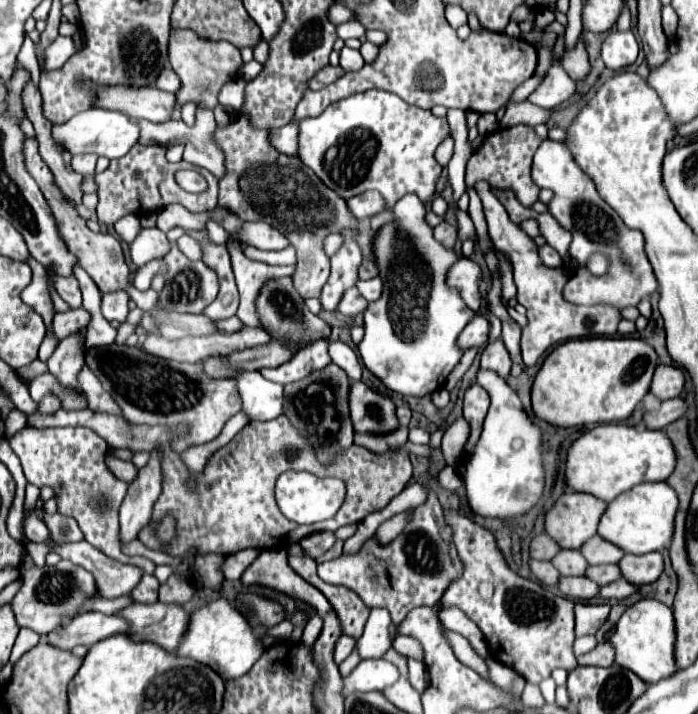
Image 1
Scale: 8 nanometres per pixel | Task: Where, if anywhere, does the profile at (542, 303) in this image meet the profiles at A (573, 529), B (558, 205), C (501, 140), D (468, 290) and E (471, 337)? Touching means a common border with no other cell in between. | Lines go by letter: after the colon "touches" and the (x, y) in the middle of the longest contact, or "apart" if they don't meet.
A: apart
B: touches (581, 303)
C: touches (483, 180)
D: apart
E: apart

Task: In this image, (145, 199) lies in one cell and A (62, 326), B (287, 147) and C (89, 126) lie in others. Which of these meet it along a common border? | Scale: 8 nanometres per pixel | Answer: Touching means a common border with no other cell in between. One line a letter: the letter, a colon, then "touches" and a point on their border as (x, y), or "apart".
A: apart
B: apart
C: touches (124, 154)

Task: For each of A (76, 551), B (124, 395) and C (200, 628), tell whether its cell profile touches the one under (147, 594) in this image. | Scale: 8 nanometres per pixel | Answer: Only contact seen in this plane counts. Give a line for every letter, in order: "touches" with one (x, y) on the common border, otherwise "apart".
A: touches (136, 584)
B: apart
C: apart

